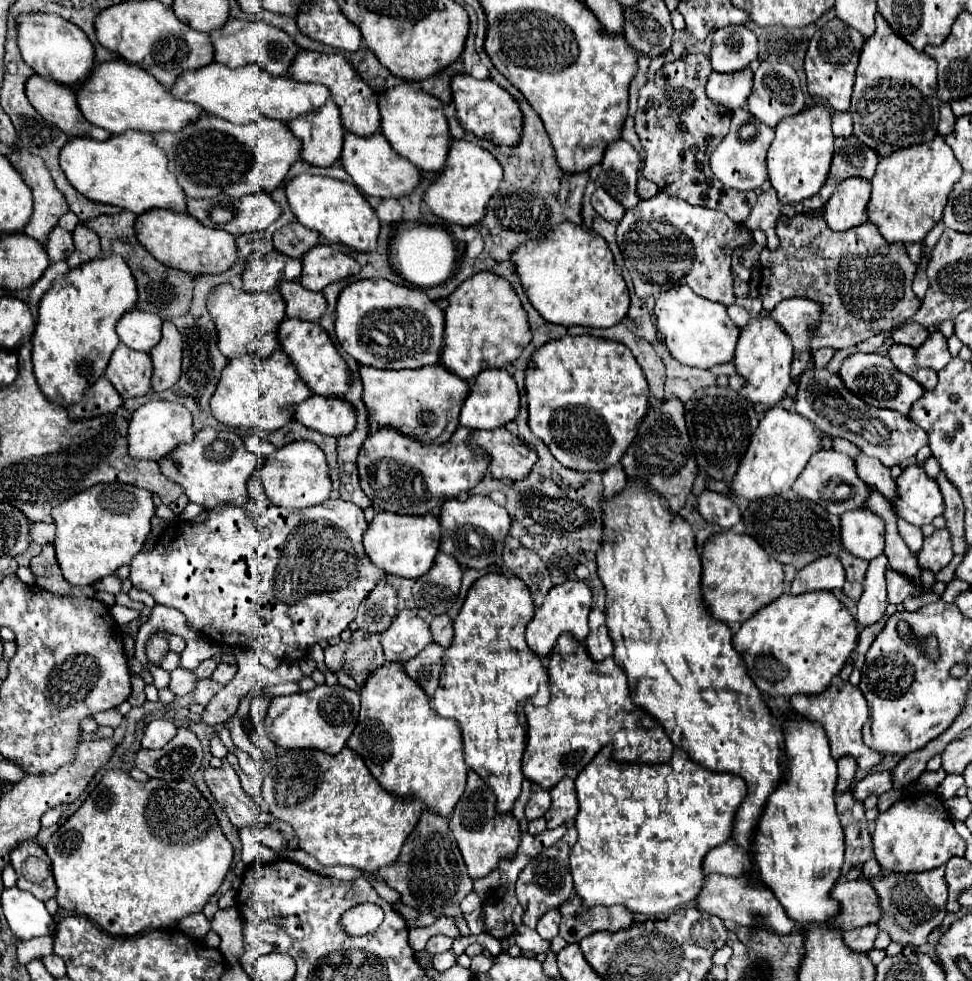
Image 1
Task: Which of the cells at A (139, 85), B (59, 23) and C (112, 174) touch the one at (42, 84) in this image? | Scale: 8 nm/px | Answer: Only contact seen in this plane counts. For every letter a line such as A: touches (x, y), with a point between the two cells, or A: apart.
A: touches (86, 118)
B: touches (54, 80)
C: touches (91, 138)

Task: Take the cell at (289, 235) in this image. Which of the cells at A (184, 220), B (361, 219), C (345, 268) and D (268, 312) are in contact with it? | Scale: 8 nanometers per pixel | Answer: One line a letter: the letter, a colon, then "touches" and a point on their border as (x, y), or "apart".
A: apart
B: touches (309, 228)
C: touches (310, 248)
D: apart

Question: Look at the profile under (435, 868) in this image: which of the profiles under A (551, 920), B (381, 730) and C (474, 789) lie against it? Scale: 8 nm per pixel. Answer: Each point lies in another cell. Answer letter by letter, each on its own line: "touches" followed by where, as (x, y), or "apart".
A: apart
B: touches (435, 814)
C: touches (460, 850)

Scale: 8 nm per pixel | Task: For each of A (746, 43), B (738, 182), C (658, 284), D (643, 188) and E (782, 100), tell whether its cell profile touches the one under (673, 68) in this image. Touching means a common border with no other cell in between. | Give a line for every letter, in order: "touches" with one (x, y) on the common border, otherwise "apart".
A: touches (710, 63)
B: touches (714, 173)
C: touches (702, 206)
D: touches (651, 181)
E: apart

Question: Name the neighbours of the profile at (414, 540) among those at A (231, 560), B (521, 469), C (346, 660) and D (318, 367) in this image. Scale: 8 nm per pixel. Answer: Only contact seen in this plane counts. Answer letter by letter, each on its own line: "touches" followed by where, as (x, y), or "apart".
A: touches (366, 553)
B: apart
C: apart
D: apart

